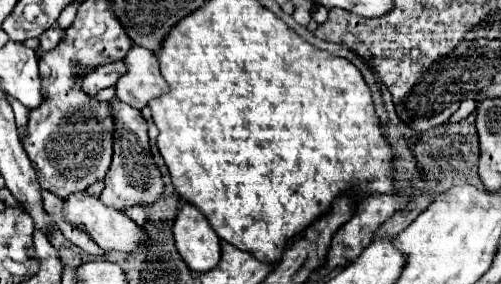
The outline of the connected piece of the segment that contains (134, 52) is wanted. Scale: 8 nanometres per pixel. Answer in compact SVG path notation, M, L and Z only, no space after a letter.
M132 45L124 57L124 63L128 71L116 83L116 97L120 101L142 109L150 99L168 91L168 85L160 75L154 51L142 45Z

